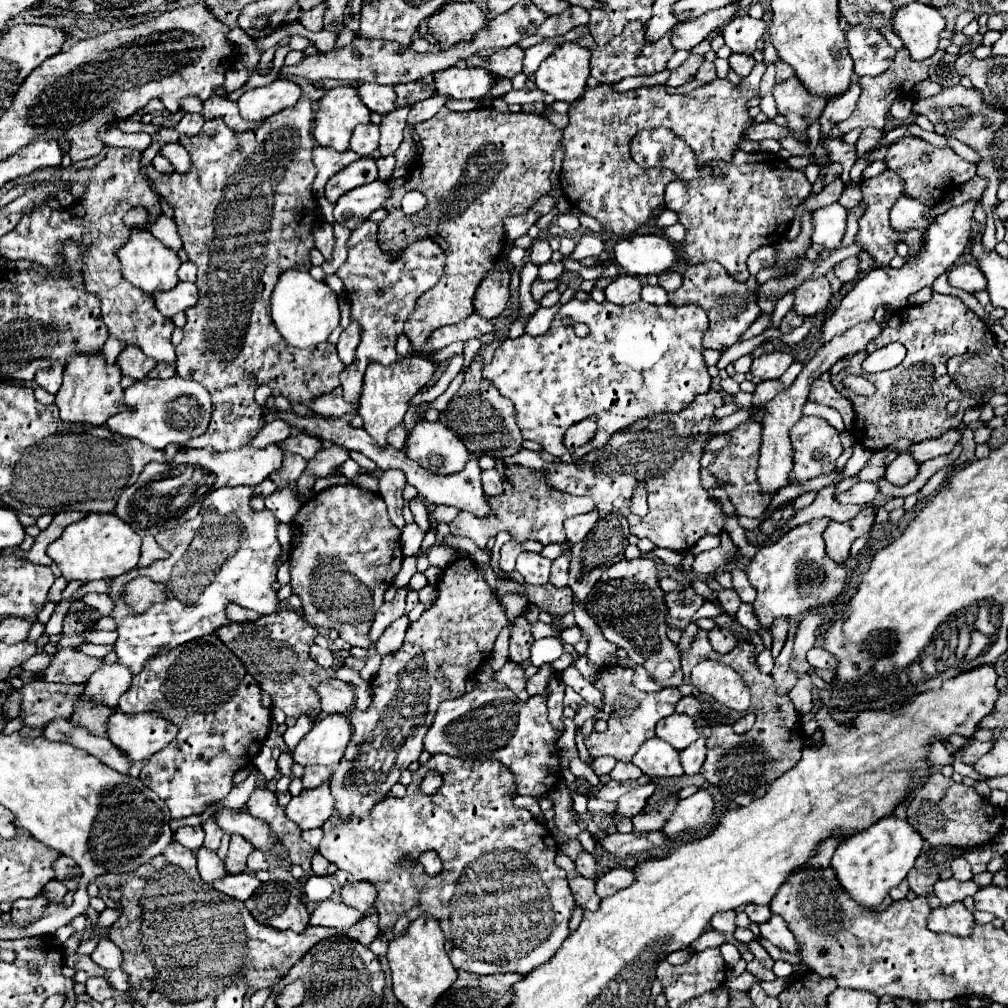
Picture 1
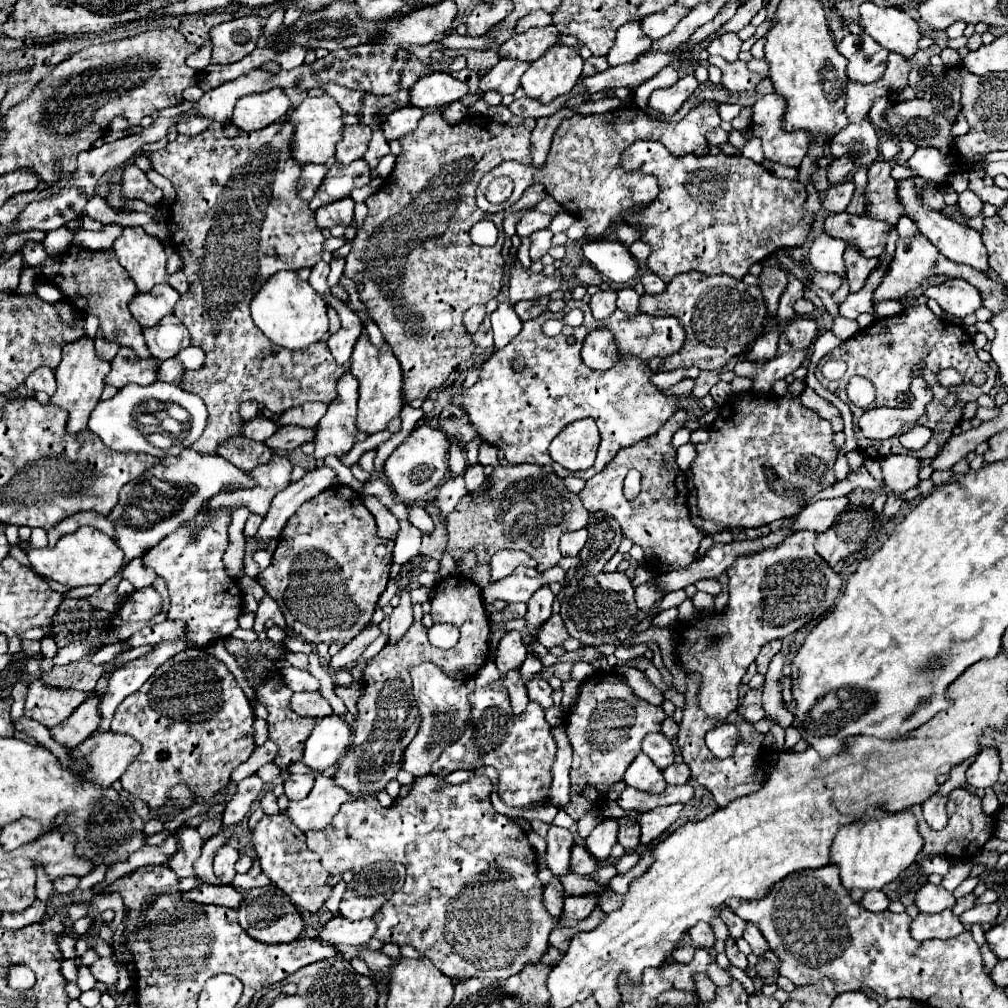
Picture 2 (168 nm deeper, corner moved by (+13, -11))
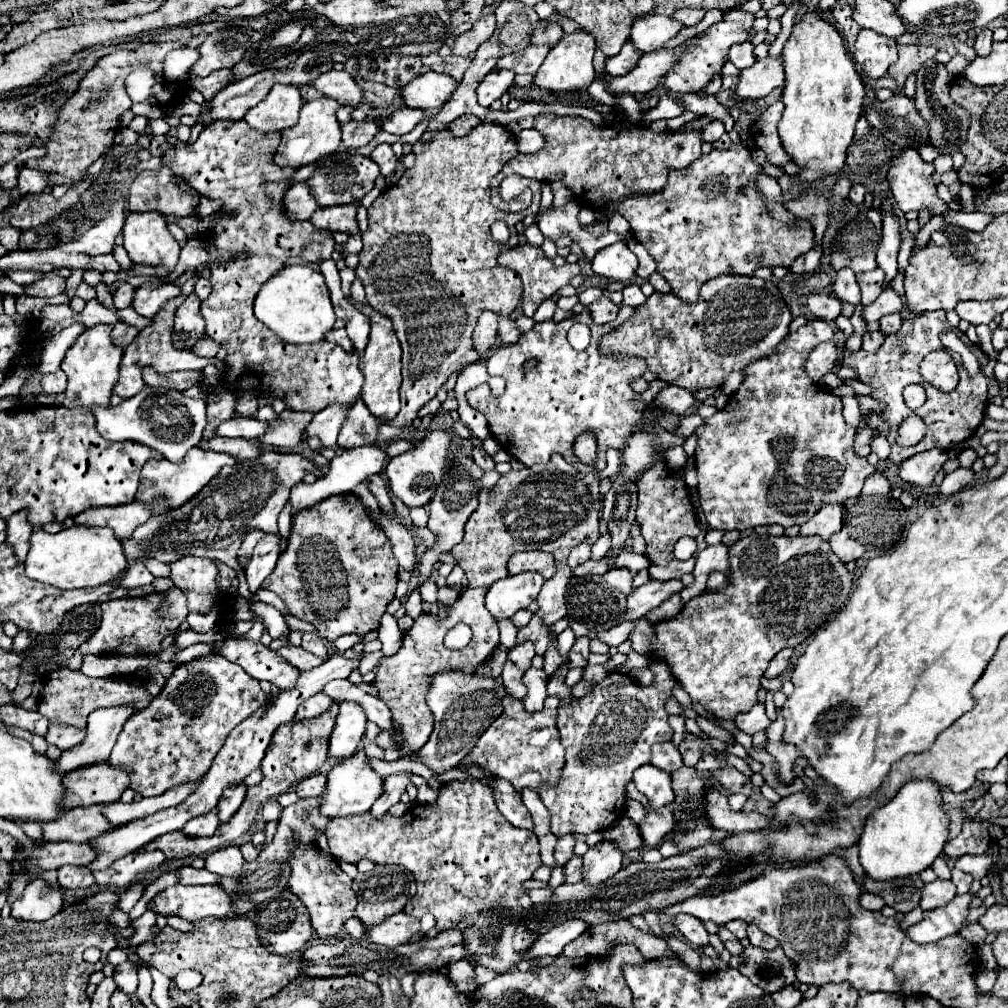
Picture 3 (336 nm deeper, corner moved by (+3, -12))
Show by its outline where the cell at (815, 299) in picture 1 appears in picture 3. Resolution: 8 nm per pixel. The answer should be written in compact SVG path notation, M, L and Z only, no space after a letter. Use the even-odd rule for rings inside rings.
M811 294L807 308L811 316L827 322L833 322L841 314L841 302L829 294Z

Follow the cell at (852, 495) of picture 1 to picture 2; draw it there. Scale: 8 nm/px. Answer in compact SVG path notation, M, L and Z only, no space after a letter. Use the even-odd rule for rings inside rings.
M837 497L837 499L823 499L823 501L815 501L811 505L807 505L795 519L793 529L801 531L801 529L811 529L815 533L823 533L829 527L833 527L833 523L837 521L837 517L847 509L849 499L847 497Z

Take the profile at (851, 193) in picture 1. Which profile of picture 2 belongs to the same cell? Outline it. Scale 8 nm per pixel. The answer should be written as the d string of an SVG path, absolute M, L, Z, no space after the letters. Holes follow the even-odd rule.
M831 213L825 219L825 231L831 237L845 239L853 243L865 257L881 257L885 251L885 243L891 235L887 223L871 219L867 215L857 217L849 213Z

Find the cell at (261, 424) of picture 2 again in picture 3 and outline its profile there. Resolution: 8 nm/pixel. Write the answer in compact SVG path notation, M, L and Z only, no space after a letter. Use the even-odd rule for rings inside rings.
M231 418L219 426L219 436L227 438L245 438L257 440L267 428L267 422L259 422L255 418Z

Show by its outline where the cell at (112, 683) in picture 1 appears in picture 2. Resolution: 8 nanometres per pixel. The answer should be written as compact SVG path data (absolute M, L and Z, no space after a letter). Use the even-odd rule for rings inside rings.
M99 693L89 695L77 707L77 711L73 711L73 715L69 719L65 719L61 725L51 729L53 739L69 749L75 749L83 739L91 737L97 731L97 727L101 725L101 715L97 713L99 701L101 701Z

